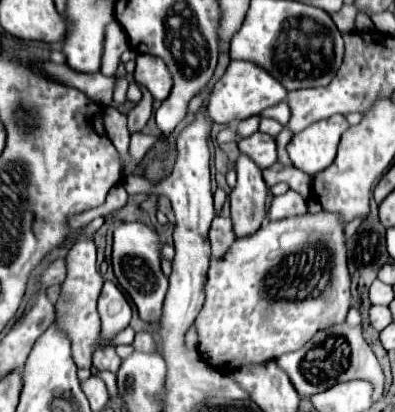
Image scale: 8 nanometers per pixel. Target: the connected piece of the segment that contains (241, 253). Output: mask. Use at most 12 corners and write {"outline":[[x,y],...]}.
{"outline":[[335,214],[211,258],[195,320],[221,372],[299,350],[351,306]]}

